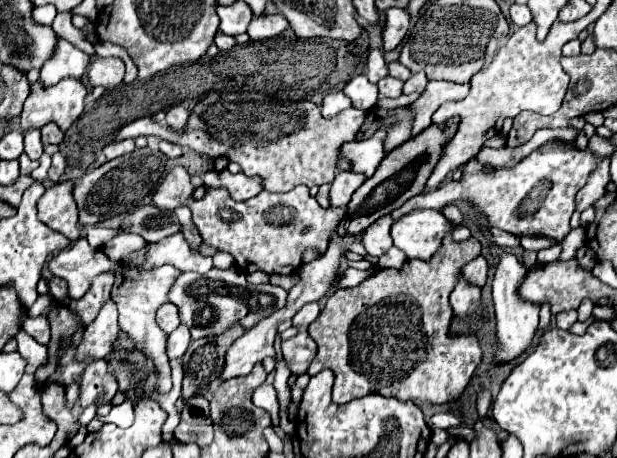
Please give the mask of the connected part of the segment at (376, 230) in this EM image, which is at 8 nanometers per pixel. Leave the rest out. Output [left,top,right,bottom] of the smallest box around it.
[363,215,393,257]

